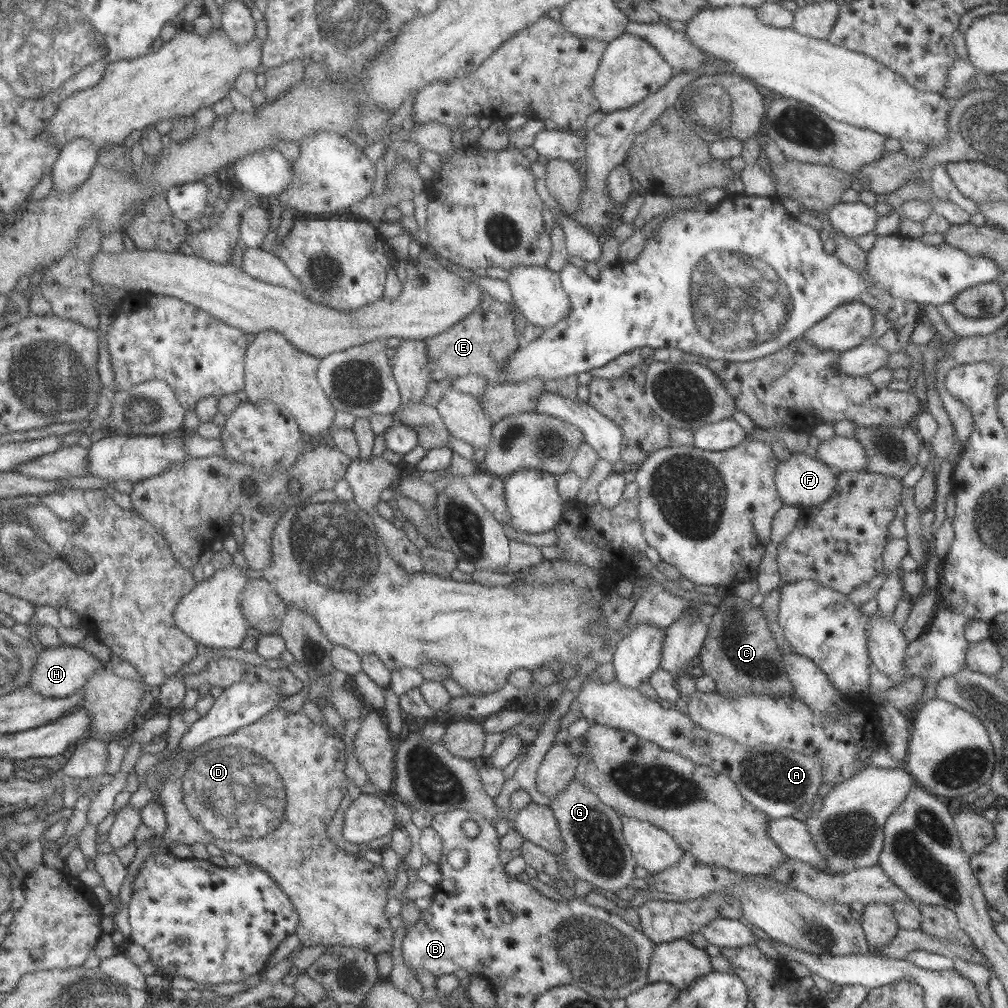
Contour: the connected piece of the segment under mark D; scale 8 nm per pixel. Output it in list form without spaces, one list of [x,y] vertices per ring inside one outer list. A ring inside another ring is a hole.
[[[276,706],[259,720],[234,730],[227,736],[208,740],[193,752],[171,752],[165,760],[153,765],[160,778],[156,801],[165,811],[164,831],[152,840],[136,846],[133,860],[125,868],[125,878],[119,886],[120,908],[128,908],[133,875],[156,846],[214,843],[221,851],[239,856],[243,861],[264,870],[295,907],[298,921],[294,933],[302,946],[338,944],[359,947],[376,955],[390,952],[395,931],[389,925],[384,906],[390,883],[385,870],[352,853],[342,851],[329,840],[326,826],[341,799],[348,795],[343,772],[345,744],[325,723],[314,724],[301,710],[296,713]]]

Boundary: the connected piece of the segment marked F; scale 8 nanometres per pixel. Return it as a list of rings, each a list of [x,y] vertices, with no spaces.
[[[791,453],[782,463],[777,463],[774,483],[782,504],[798,505],[802,509],[817,506],[829,500],[836,488],[836,474],[830,466],[819,459],[811,459],[804,453]]]

